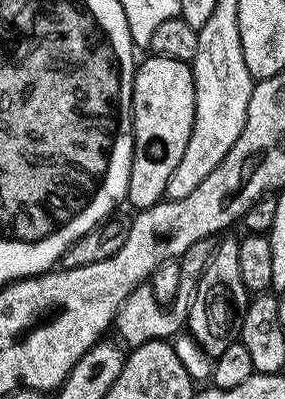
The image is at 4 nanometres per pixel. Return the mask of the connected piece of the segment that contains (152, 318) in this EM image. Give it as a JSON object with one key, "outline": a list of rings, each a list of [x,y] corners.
{"outline":[[[213,239],[201,240],[195,242],[193,246],[188,246],[186,253],[180,257],[180,290],[176,290],[176,298],[169,301],[168,306],[163,301],[157,300],[145,287],[140,286],[132,294],[128,294],[128,298],[120,306],[118,317],[114,319],[113,327],[118,328],[117,339],[123,345],[129,346],[131,349],[139,348],[144,342],[152,342],[153,340],[170,340],[179,335],[183,331],[184,325],[190,319],[190,307],[194,301],[194,295],[198,289],[198,283],[202,277],[202,271],[208,266],[208,262],[214,257],[214,249],[216,247]]]}

